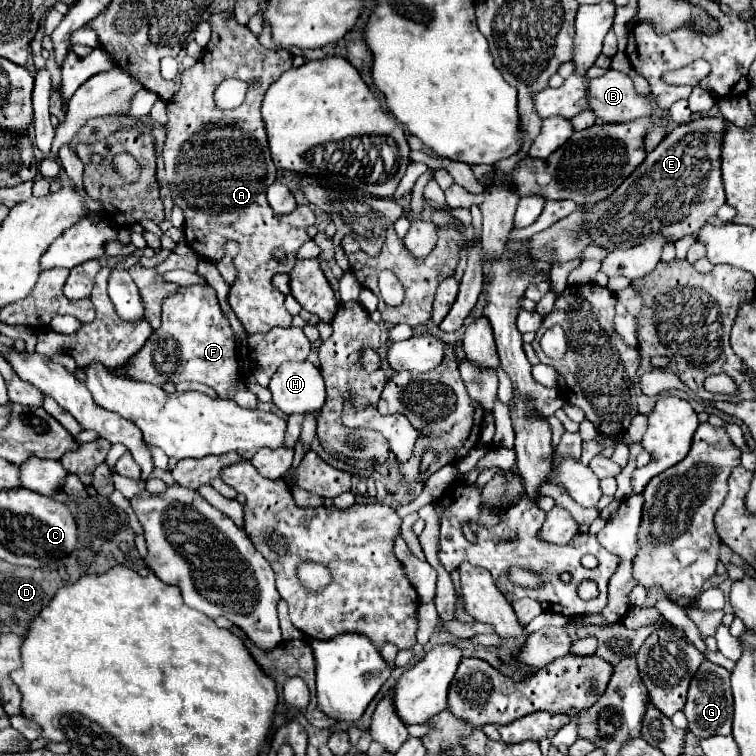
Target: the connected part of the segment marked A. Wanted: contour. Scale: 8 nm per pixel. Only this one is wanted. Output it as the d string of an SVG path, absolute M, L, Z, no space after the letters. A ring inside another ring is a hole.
M214 14L210 18L212 24L212 38L210 44L204 48L202 60L184 70L180 78L180 90L168 100L168 130L166 130L166 144L164 144L164 164L166 164L166 178L172 200L184 210L184 234L186 244L204 260L218 262L224 256L224 244L228 240L236 240L240 244L240 254L234 258L236 266L236 280L228 292L228 304L234 310L236 318L242 322L248 334L268 332L270 328L288 328L292 324L292 314L284 308L284 294L274 288L272 278L280 272L292 272L296 264L298 248L310 240L306 228L314 224L314 212L308 206L296 206L290 214L276 214L268 200L266 188L276 180L276 164L270 156L268 138L264 130L264 122L260 116L260 104L264 100L266 90L272 82L280 78L282 72L292 68L292 54L290 52L272 52L260 46L258 38L246 28L240 26L234 18L222 14ZM226 78L238 78L248 82L246 100L238 106L238 112L220 110L214 104L214 92ZM274 248L284 248L288 254L286 264L278 264L272 258Z

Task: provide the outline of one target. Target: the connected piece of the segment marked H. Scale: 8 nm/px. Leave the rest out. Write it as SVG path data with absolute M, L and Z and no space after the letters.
M308 360L282 364L272 376L268 388L272 392L272 402L286 416L320 410L326 400L322 374Z

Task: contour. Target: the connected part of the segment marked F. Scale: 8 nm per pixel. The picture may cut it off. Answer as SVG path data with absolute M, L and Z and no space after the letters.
M208 284L180 286L174 294L166 296L166 302L162 302L162 324L160 324L160 328L154 330L150 340L146 340L144 348L134 354L134 360L130 360L130 364L126 368L116 368L114 374L122 374L130 380L150 382L156 386L162 386L166 382L178 384L182 380L196 380L196 382L202 382L202 384L208 384L210 388L214 388L220 398L234 400L242 408L256 408L258 398L246 388L245 378L238 365L236 344L236 338L232 334L232 326L220 310L214 288L210 288Z

